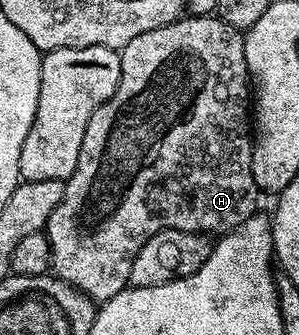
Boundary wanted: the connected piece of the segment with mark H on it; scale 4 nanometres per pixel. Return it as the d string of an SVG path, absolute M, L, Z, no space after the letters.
M182 16L176 22L151 32L135 36L120 51L121 75L115 92L87 120L87 132L83 132L83 148L79 148L79 160L75 172L65 182L63 200L51 212L44 228L44 234L51 244L52 273L77 290L82 290L94 303L106 302L130 285L129 273L139 248L151 240L160 230L182 230L220 236L228 234L239 224L246 222L253 214L258 213L257 197L259 191L253 175L253 138L251 137L251 79L247 60L245 59L245 35L222 18L216 16Z

